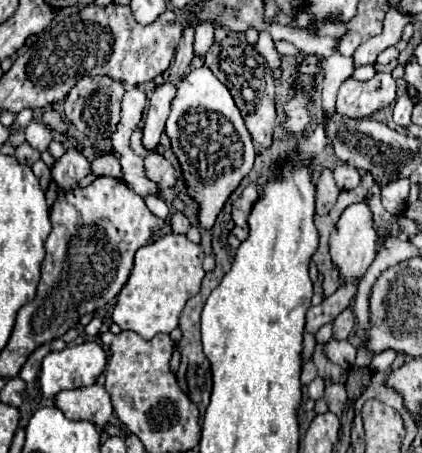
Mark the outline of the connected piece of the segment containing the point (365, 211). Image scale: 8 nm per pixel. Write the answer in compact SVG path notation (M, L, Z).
M365 202L359 204L351 204L345 208L345 212L341 214L335 230L331 232L331 240L329 240L329 248L331 248L331 260L335 262L341 280L347 282L357 282L367 268L371 266L371 262L375 260L375 240L377 240L377 232L373 228L373 216L371 216L371 208Z

